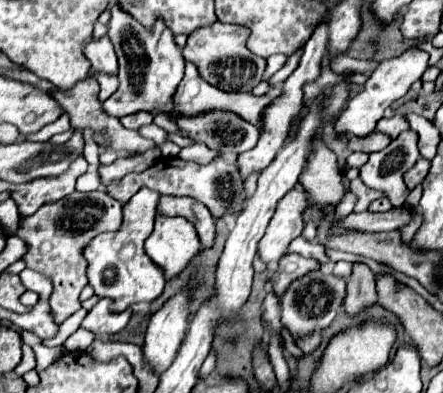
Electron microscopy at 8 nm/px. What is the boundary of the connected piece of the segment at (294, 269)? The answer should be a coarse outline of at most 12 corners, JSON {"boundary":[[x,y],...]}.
{"boundary":[[284,255],[272,277],[274,293],[282,295],[286,287],[320,269],[316,259]]}

